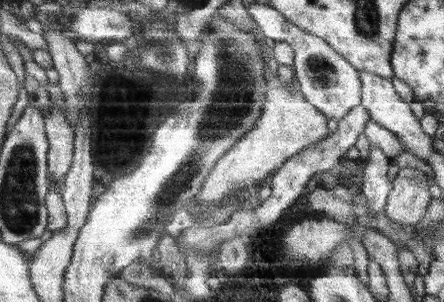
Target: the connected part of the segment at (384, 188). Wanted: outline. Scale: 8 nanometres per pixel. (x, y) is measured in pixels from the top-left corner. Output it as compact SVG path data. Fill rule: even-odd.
M377 145L371 146L371 154L365 163L363 176L358 183L362 195L367 197L372 217L380 217L385 212L387 201L393 190L393 181L390 181L391 158Z

